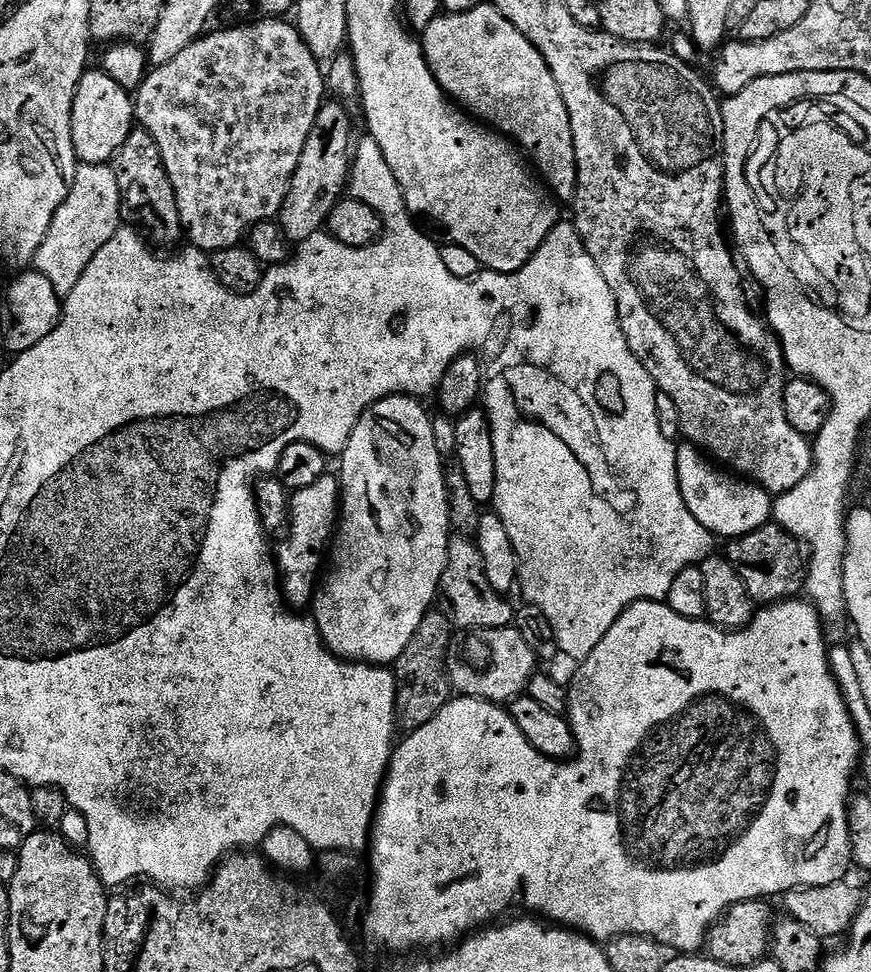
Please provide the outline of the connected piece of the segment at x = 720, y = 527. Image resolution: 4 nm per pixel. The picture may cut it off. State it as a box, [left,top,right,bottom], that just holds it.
[676,443,773,537]

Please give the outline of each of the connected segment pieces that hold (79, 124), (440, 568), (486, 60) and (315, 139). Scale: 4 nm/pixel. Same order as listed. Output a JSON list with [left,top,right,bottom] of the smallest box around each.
[[72,70,136,165],[310,394,450,666],[422,2,578,202],[278,102,353,245]]

